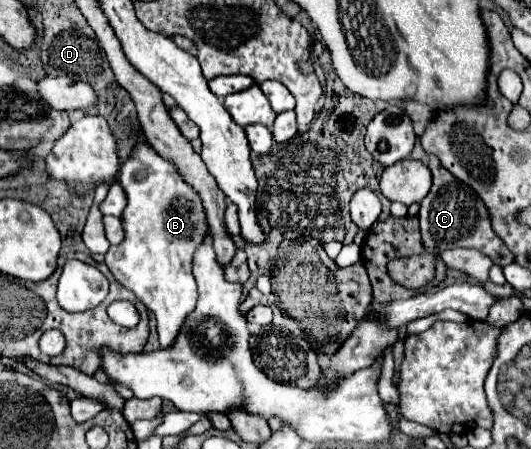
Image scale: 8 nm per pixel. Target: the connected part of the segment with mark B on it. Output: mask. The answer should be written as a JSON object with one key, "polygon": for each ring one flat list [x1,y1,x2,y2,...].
{"polygon":[[137,144,129,160,121,168,119,184,127,194,127,208,121,214,125,240,119,246,111,246,105,254,105,264,109,266,113,278,129,288,139,302,143,302,157,318,157,332,161,346,171,346,185,316,195,308,197,284,191,274,191,258,195,248,203,242,203,232,207,230,207,218,203,204,195,190,183,182,175,166,161,158,149,144]]}

